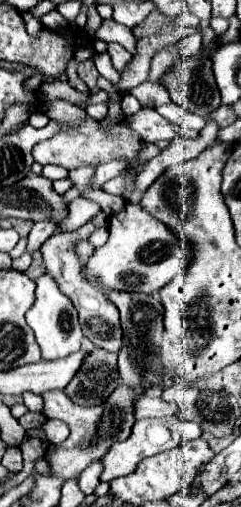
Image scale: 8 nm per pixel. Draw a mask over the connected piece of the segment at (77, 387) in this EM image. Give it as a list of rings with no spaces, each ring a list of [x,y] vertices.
[[[94,347],[86,357],[86,363],[82,363],[82,369],[78,369],[78,375],[74,375],[66,387],[72,401],[78,405],[104,403],[120,379],[116,359],[118,353],[108,353]]]

